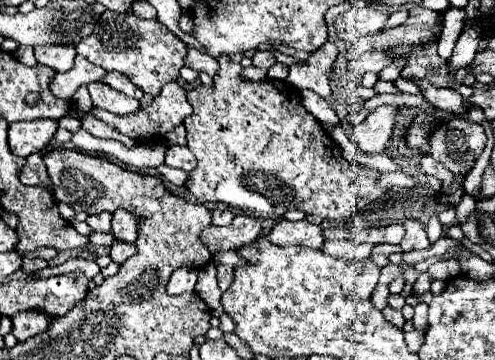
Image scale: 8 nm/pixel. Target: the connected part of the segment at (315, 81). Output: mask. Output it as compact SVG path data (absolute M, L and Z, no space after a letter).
M326 41L318 51L310 55L310 59L304 65L292 65L288 83L296 89L310 89L318 93L320 97L328 99L332 95L332 89L328 85L328 71L334 65L338 55L338 49L332 41Z

